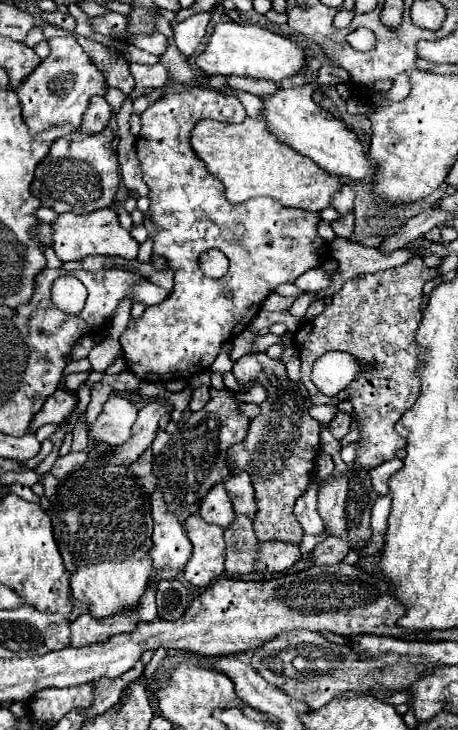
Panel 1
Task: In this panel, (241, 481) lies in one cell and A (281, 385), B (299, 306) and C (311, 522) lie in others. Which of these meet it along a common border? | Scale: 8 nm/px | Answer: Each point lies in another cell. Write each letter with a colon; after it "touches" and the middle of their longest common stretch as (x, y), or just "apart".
A: touches (252, 487)
B: apart
C: apart

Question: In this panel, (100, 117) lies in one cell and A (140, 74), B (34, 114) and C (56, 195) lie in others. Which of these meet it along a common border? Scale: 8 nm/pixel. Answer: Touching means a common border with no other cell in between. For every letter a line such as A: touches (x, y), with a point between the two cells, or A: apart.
A: apart
B: touches (87, 107)
C: touches (92, 133)

